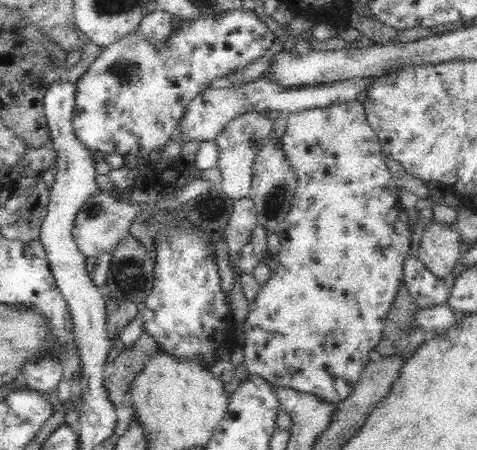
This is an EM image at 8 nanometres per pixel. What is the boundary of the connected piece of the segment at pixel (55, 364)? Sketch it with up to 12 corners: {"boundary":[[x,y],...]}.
{"boundary":[[58,360],[29,361],[17,379],[29,389],[46,393],[56,389],[63,368]]}

